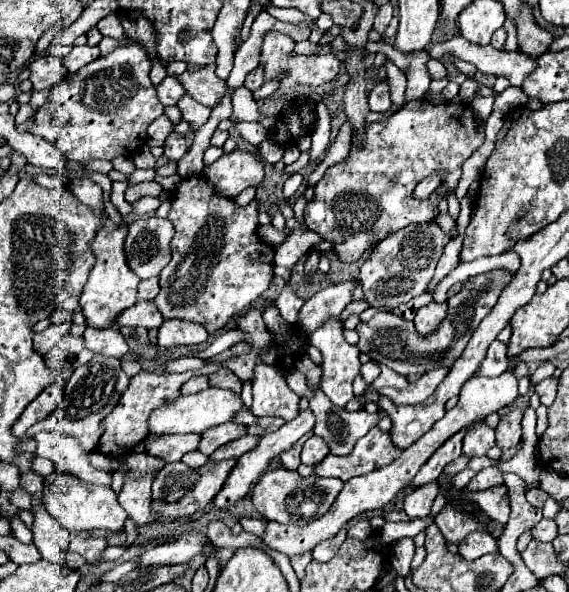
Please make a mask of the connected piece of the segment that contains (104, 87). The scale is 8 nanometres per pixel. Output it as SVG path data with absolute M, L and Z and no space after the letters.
M139 44L119 46L111 54L97 58L95 62L83 66L79 72L63 78L51 92L49 100L37 110L35 126L31 134L37 134L59 148L67 160L77 160L89 164L91 160L113 160L115 156L131 156L147 140L149 124L163 114L163 104L149 80L151 60Z

